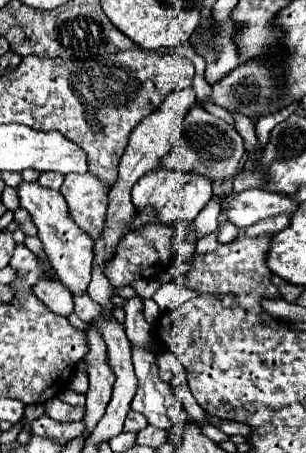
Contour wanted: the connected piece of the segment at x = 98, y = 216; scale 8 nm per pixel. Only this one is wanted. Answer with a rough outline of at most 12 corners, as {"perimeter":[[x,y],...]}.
{"perimeter":[[91,172],[67,174],[59,192],[89,238],[103,234],[109,186]]}

